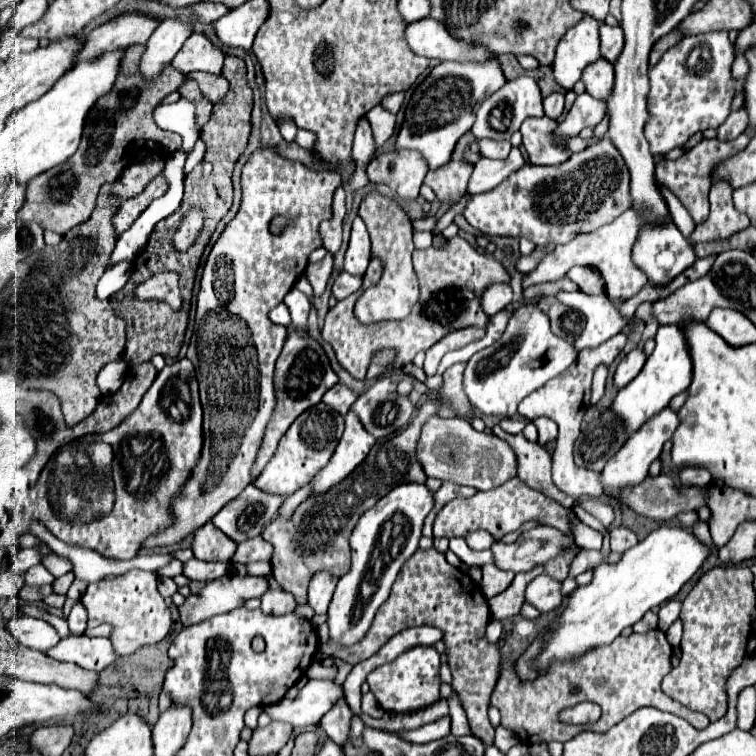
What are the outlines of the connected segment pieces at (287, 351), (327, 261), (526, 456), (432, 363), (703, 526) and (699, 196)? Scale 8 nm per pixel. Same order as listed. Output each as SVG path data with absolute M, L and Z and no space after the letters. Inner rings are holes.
M291 331L285 347L277 359L275 365L275 397L277 397L277 405L273 411L273 417L267 425L265 437L263 437L263 445L259 449L255 467L253 467L253 479L259 477L259 473L263 471L263 467L269 463L269 459L273 457L279 439L285 435L285 431L289 429L289 425L309 407L317 405L321 401L321 397L325 395L325 391L329 391L335 383L337 383L337 375L329 365L329 359L323 351L321 345L317 345L317 341L313 337L301 337L297 335L297 331Z
M327 253L327 257L319 263L313 263L305 269L305 277L309 279L309 283L313 285L313 291L315 291L315 297L323 295L325 291L325 285L329 281L329 275L333 271L333 255Z
M499 425L492 428L492 433L499 435L501 439L507 441L515 451L519 459L519 469L517 477L529 485L535 491L541 491L549 499L561 503L561 505L575 505L575 499L559 491L553 481L551 481L551 467L547 467L547 457L545 457L545 447L537 442L528 441L523 437L523 433L512 435L505 433Z
M465 327L465 329L453 331L453 333L449 333L449 335L445 335L443 339L439 339L431 349L427 349L427 359L425 359L425 363L423 363L425 375L431 377L431 375L437 373L439 361L441 361L441 357L443 357L447 351L461 349L461 347L465 347L467 343L483 338L485 333L485 329Z
M697 521L697 523L693 525L693 533L695 533L695 537L697 537L699 541L703 541L705 545L709 545L709 547L713 549L713 553L717 553L715 545L711 543L711 537L709 537L709 527L707 527L707 523L705 523L705 521Z
M743 133L739 135L735 141L719 141L719 139L703 139L699 145L695 145L691 151L683 153L679 159L675 161L659 161L655 167L655 177L669 187L685 205L685 209L691 213L695 223L701 223L707 219L709 215L709 201L707 201L707 193L711 189L711 169L715 167L715 163L719 163L721 159L727 159L729 155L735 155L737 151L743 151L749 143L749 135Z

